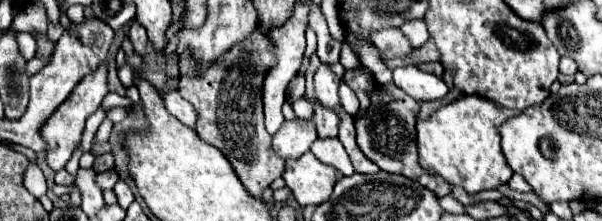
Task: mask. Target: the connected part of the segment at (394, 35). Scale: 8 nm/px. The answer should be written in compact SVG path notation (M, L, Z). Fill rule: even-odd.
M398 28L372 32L372 42L380 50L382 60L386 60L386 58L402 58L402 56L406 56L406 54L410 54L414 50L410 40Z

